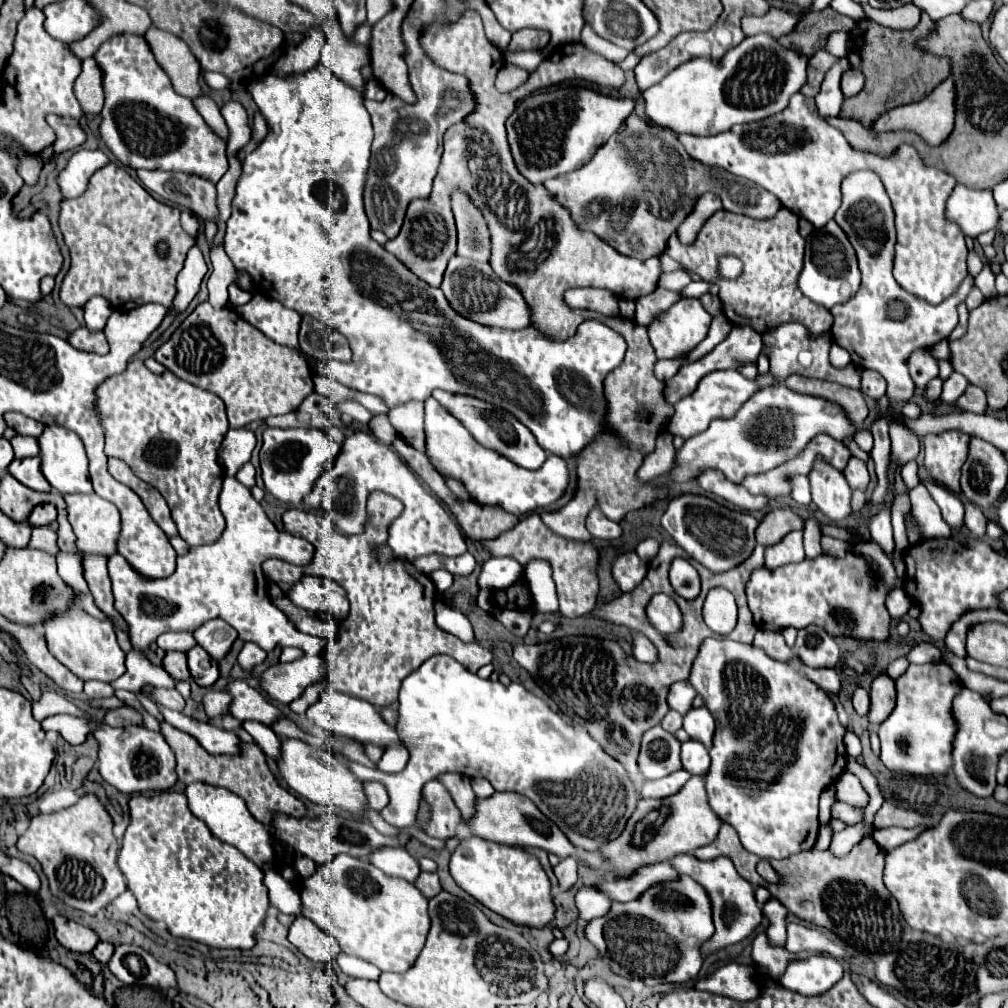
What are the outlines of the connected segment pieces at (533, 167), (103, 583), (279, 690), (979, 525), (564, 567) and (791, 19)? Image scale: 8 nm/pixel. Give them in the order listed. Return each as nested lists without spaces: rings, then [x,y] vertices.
[[[565,85],[525,97],[507,119],[507,135],[517,169],[531,183],[543,183],[561,173],[579,169],[619,131],[633,109],[635,99],[611,97],[581,85]]]
[[[85,555],[83,567],[85,567],[85,579],[89,583],[89,589],[95,597],[97,607],[113,619],[113,625],[117,629],[127,631],[127,627],[119,619],[117,611],[113,609],[113,591],[111,591],[111,579],[109,579],[109,571],[107,571],[107,557],[103,557],[103,555]]]
[[[303,657],[291,663],[277,663],[267,667],[259,675],[261,689],[279,703],[291,703],[297,699],[307,685],[323,681],[327,677],[327,667],[323,657]]]
[[[965,503],[965,527],[973,537],[985,537],[985,523],[983,511],[973,503]]]
[[[533,513],[525,519],[521,519],[511,531],[499,535],[497,539],[483,541],[483,545],[487,547],[487,551],[491,555],[495,555],[495,557],[497,555],[511,555],[513,559],[517,559],[523,565],[527,565],[535,557],[547,559],[553,567],[553,579],[555,579],[557,591],[559,591],[561,615],[575,619],[575,617],[581,617],[581,615],[593,611],[595,601],[597,601],[597,593],[599,593],[599,583],[595,577],[597,551],[591,543],[577,543],[577,541],[571,541],[571,539],[565,539],[565,537],[553,533],[551,529],[545,527],[541,517]]]
[[[771,7],[767,11],[767,15],[763,15],[763,17],[743,17],[741,25],[743,25],[743,33],[747,37],[757,35],[757,33],[769,33],[775,39],[779,39],[781,35],[787,35],[797,25],[797,21],[799,21],[797,15]]]

